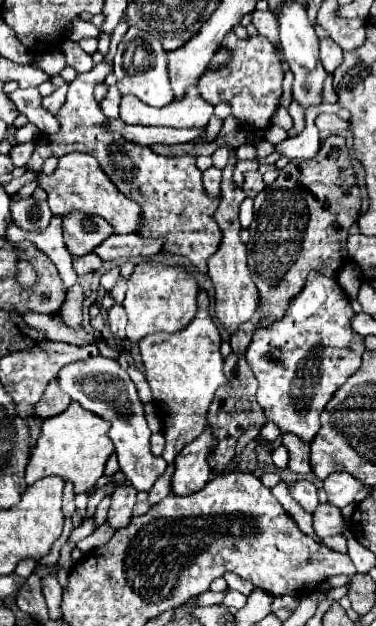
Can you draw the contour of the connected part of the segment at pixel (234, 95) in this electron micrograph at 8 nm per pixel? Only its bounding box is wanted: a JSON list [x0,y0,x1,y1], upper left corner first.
[198,32,284,132]

